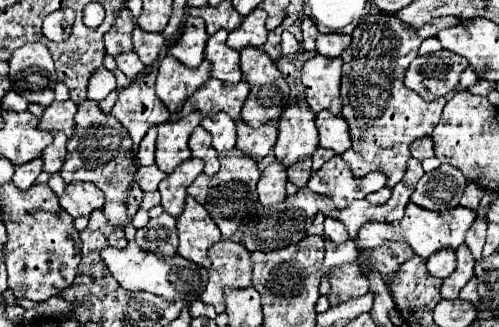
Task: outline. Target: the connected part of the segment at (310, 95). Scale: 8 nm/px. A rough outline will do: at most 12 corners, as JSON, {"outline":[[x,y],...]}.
{"outline":[[315,54],[303,64],[305,100],[317,114],[341,112],[343,60]]}

